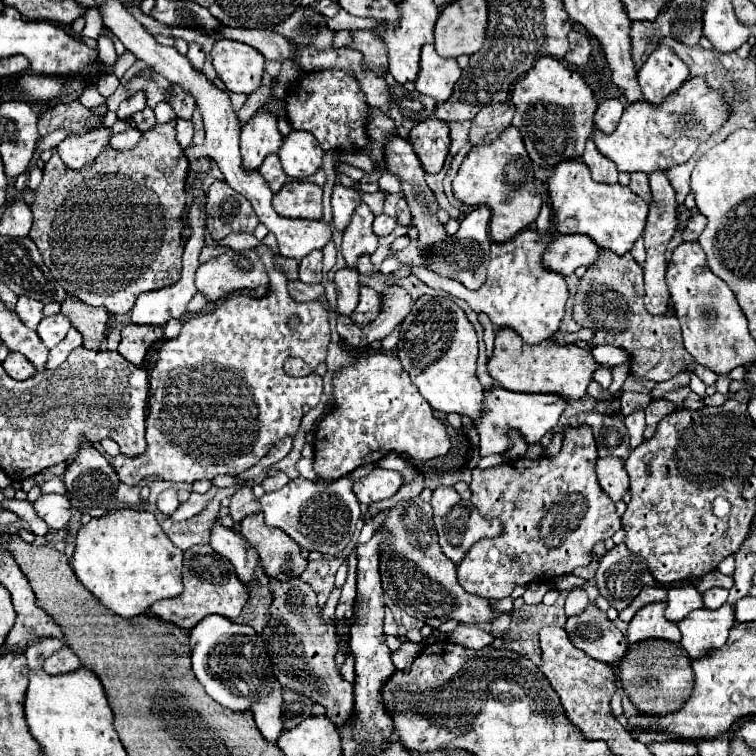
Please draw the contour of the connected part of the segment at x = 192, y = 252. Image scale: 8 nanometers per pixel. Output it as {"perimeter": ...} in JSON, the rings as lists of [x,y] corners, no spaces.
{"perimeter":[[[201,157],[197,161],[191,161],[189,163],[191,169],[195,173],[199,173],[199,181],[197,181],[197,189],[193,191],[193,205],[189,207],[189,213],[187,213],[187,223],[191,227],[191,237],[189,241],[185,243],[185,253],[183,253],[183,273],[181,273],[181,279],[177,283],[173,283],[171,287],[165,287],[161,291],[149,291],[149,293],[143,293],[139,295],[139,299],[135,301],[133,309],[131,309],[131,323],[135,325],[159,325],[163,327],[169,319],[181,319],[185,313],[187,313],[187,303],[193,299],[193,295],[197,293],[197,287],[195,287],[195,271],[199,267],[199,251],[203,247],[203,223],[205,223],[205,211],[201,209],[201,201],[205,201],[205,193],[203,193],[203,177],[205,173],[209,171],[211,167],[211,161]]]}

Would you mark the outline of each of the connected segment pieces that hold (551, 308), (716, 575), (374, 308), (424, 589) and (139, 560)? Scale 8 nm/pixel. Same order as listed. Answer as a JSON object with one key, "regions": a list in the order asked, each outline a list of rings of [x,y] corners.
{"regions":[[[[525,229],[505,243],[491,243],[487,281],[477,291],[469,291],[457,281],[431,273],[427,267],[417,267],[413,271],[427,287],[441,289],[453,297],[465,299],[473,311],[485,313],[495,329],[513,329],[523,339],[523,343],[535,345],[551,339],[551,335],[559,329],[559,323],[565,315],[565,301],[569,297],[563,275],[551,273],[541,265],[541,255],[551,239],[553,237],[549,233],[539,237],[537,231]]],[[[715,569],[713,573],[707,573],[707,575],[699,577],[699,579],[695,579],[695,581],[693,581],[693,585],[695,585],[695,589],[697,589],[697,591],[705,593],[705,591],[707,591],[707,589],[711,589],[711,587],[725,587],[725,589],[731,589],[734,585],[734,581],[731,577],[727,577],[727,575],[719,573],[719,571]]],[[[361,287],[361,299],[357,309],[351,315],[351,321],[355,325],[369,325],[371,321],[377,319],[383,307],[383,293],[375,291],[371,287]]],[[[421,497],[399,501],[389,509],[385,521],[375,531],[389,533],[389,537],[379,547],[379,573],[383,591],[411,617],[423,621],[429,627],[439,627],[449,619],[461,623],[491,623],[497,617],[483,597],[467,593],[457,583],[457,567],[439,551],[433,509]]],[[[121,509],[113,515],[91,519],[75,539],[71,567],[77,579],[111,611],[131,619],[143,615],[155,601],[181,595],[183,551],[177,549],[149,511]]]]}

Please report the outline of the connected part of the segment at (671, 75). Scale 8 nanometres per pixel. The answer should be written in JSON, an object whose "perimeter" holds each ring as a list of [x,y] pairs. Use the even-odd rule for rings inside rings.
{"perimeter":[[[659,45],[649,57],[647,63],[637,73],[641,85],[643,101],[651,105],[663,103],[671,93],[675,93],[683,81],[687,81],[687,65],[669,49]]]}

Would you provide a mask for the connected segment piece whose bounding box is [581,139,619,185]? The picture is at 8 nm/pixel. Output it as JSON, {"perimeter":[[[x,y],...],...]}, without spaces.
{"perimeter":[[[593,139],[587,141],[585,145],[585,153],[583,153],[583,163],[591,169],[593,173],[593,179],[599,181],[599,183],[607,183],[607,185],[615,185],[617,183],[617,167],[615,163],[611,163],[605,155],[601,155],[593,143]]]}

